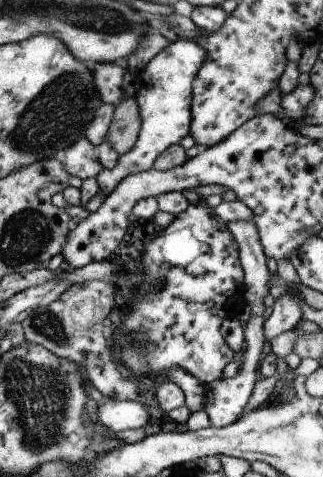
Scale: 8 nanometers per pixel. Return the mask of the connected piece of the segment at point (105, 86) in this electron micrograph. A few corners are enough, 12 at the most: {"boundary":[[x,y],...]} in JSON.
{"boundary":[[122,62],[93,65],[94,85],[104,104],[124,97]]}

